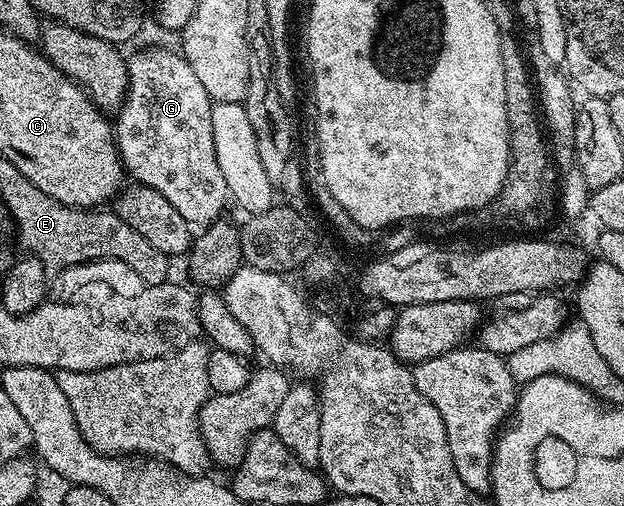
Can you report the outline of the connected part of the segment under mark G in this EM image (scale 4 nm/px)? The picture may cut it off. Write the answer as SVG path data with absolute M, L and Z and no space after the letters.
M146 49L143 55L130 55L126 68L130 78L128 98L116 119L116 142L122 156L122 166L135 175L143 187L156 189L160 197L180 213L191 225L209 225L223 218L226 203L230 199L228 181L220 173L220 161L216 161L216 145L212 141L212 100L200 85L200 77L192 73L192 65L181 54L153 55Z

